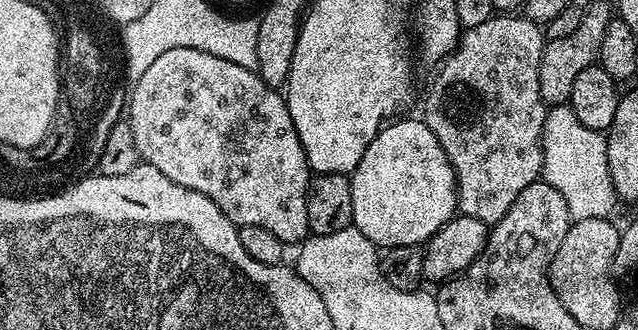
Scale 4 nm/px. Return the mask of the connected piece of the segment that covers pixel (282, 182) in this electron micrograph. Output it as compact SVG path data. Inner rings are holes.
M190 47L175 50L175 57L176 81L137 80L136 86L131 86L130 96L126 101L126 119L134 131L134 143L138 143L141 162L162 171L162 175L166 175L166 179L170 179L190 191L198 191L202 195L206 195L206 199L214 202L238 227L241 225L266 227L266 231L274 231L274 235L278 235L278 239L282 239L285 243L303 241L305 237L309 236L306 199L308 198L310 170L304 148L298 139L298 131L294 131L294 123L290 119L287 100L275 88L268 86L256 71L238 67L238 63L230 63L230 59L218 59L218 55L210 55L206 51L198 51Z

